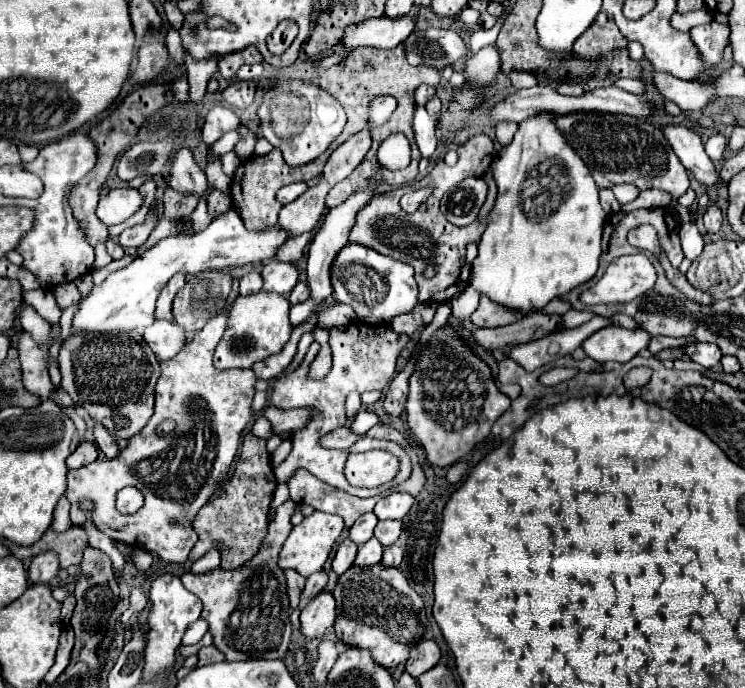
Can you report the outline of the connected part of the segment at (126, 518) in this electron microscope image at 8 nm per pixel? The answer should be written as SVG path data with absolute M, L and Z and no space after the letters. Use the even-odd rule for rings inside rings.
M227 310L187 340L177 356L161 362L161 376L155 386L155 414L115 460L91 462L79 470L69 470L65 496L71 502L71 510L77 510L71 512L75 526L83 526L85 512L81 510L81 502L89 500L95 506L93 522L111 540L141 546L165 562L187 560L197 542L191 522L227 476L239 448L241 432L253 420L257 382L253 370L217 372L213 366L213 352L225 326ZM163 420L175 422L175 430L167 436L157 434L157 426ZM125 486L135 486L144 493L143 506L133 514L121 514L115 508L115 496Z

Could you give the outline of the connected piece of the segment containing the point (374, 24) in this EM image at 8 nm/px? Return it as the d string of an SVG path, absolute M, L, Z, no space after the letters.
M409 16L401 18L371 18L361 24L353 24L347 28L343 38L343 46L347 50L355 50L357 46L373 46L373 48L395 48L401 44L411 32L415 32L415 22Z

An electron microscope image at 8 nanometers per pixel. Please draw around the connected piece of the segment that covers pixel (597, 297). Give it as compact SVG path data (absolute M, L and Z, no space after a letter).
M645 254L615 258L605 276L581 294L583 304L631 302L649 292L657 282L657 272Z

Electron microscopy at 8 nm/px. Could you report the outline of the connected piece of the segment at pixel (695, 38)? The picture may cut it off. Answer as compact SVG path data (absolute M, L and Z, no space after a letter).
M709 22L703 26L695 26L689 30L691 42L699 50L703 58L703 74L701 78L715 78L715 70L721 64L723 58L723 48L729 40L729 26L723 26L719 22Z

